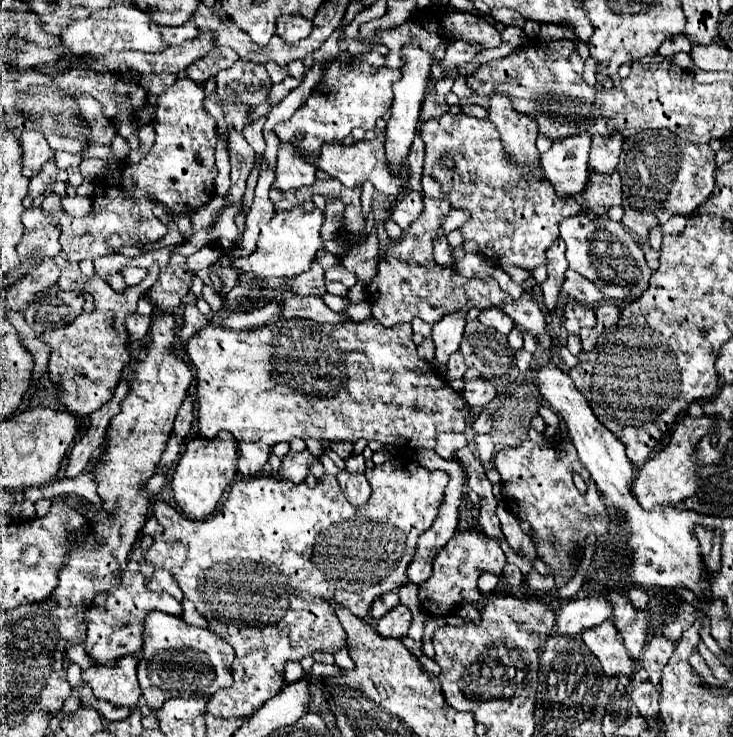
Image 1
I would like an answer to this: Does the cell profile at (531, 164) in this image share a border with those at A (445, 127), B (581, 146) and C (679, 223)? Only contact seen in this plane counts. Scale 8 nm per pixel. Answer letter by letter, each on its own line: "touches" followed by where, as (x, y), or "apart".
A: touches (506, 152)
B: touches (540, 162)
C: apart

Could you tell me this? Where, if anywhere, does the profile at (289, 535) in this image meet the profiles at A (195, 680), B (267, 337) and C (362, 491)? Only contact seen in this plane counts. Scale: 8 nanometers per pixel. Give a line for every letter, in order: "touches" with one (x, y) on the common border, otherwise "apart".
A: touches (231, 663)
B: touches (249, 477)
C: touches (348, 500)

